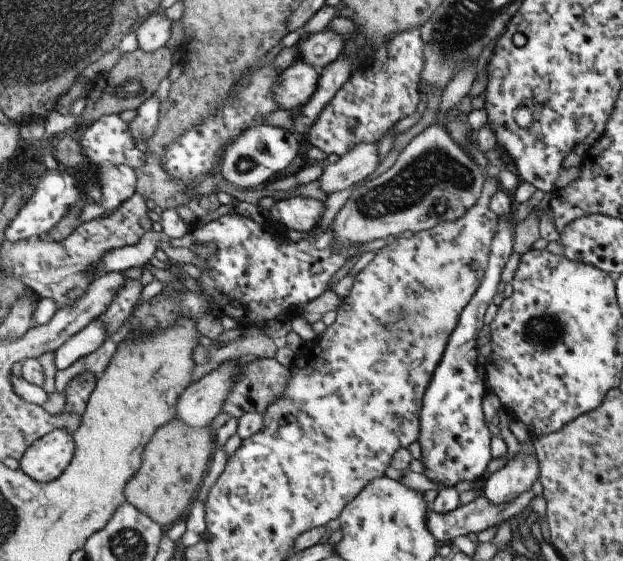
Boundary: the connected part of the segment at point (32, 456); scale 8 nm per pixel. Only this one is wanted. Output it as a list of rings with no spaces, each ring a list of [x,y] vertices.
[[[54,428],[50,433],[33,441],[18,459],[20,471],[38,483],[48,483],[56,479],[62,469],[70,463],[74,451],[72,437]]]

